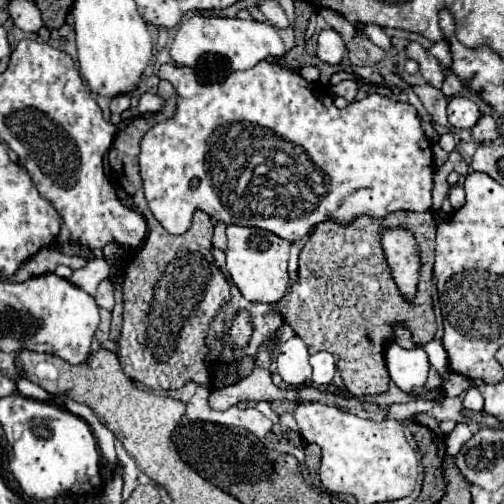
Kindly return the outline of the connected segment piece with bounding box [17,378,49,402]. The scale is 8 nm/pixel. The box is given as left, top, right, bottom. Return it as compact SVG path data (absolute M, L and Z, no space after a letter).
M19 378L19 380L17 380L17 390L19 390L19 394L23 394L23 396L27 396L27 398L35 398L35 400L45 400L45 402L49 402L49 394L47 394L41 386L29 382L27 378Z

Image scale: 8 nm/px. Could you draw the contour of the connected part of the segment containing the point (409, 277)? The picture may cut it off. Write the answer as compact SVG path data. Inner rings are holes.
M393 228L379 232L383 254L391 270L391 278L397 284L403 300L411 302L419 284L421 270L421 250L411 231L404 228Z

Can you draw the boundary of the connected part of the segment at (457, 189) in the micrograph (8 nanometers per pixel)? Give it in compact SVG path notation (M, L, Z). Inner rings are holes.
M453 186L451 188L451 192L449 192L449 202L451 202L451 208L453 210L459 210L461 206L463 206L463 202L465 202L465 190L463 190L463 186Z

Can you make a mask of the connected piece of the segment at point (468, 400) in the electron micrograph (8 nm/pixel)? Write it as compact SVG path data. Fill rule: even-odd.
M471 386L471 390L465 394L465 400L463 400L463 406L471 412L481 412L483 410L483 396L477 388Z

